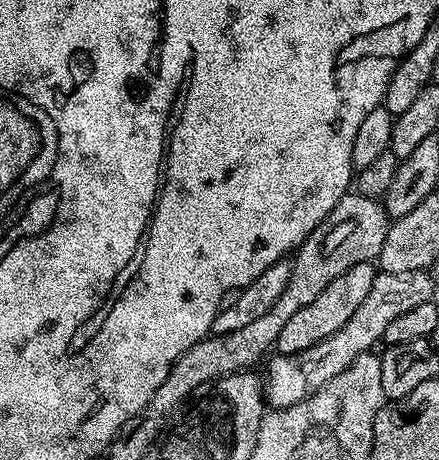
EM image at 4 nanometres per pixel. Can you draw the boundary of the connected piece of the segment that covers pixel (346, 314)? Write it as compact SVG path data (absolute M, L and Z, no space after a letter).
M375 262L359 263L350 265L350 269L342 273L342 277L334 277L334 281L330 281L330 285L326 285L326 289L318 293L315 301L310 301L310 305L304 306L300 312L294 313L294 317L290 317L290 321L286 321L282 333L278 333L275 350L282 355L297 355L318 345L318 341L330 337L330 333L338 333L338 329L342 329L342 325L346 325L350 317L354 317L366 293L370 293L370 285L374 285L377 273L378 267Z

